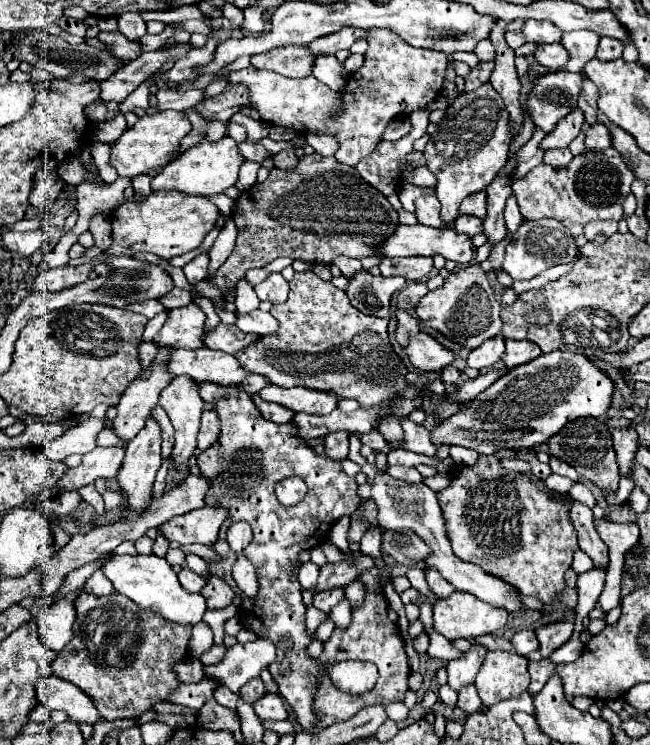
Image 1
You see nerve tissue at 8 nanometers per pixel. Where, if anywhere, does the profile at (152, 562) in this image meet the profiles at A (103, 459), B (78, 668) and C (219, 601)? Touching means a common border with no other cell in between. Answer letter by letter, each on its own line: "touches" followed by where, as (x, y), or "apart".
A: apart
B: touches (153, 610)
C: touches (205, 600)

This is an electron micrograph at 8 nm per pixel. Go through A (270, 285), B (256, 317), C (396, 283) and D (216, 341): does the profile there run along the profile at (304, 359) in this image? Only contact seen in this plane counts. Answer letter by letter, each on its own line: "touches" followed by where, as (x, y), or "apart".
A: touches (287, 297)
B: touches (277, 324)
C: touches (360, 310)
D: touches (247, 345)

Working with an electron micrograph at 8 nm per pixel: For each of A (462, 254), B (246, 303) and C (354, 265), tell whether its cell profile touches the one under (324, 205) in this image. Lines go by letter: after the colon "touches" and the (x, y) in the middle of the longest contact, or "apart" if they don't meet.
A: touches (385, 238)
B: touches (236, 282)
C: touches (345, 256)

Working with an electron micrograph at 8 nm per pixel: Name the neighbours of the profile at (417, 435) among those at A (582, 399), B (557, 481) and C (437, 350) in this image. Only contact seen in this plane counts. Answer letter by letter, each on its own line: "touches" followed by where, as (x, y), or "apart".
A: touches (431, 440)
B: apart
C: apart

